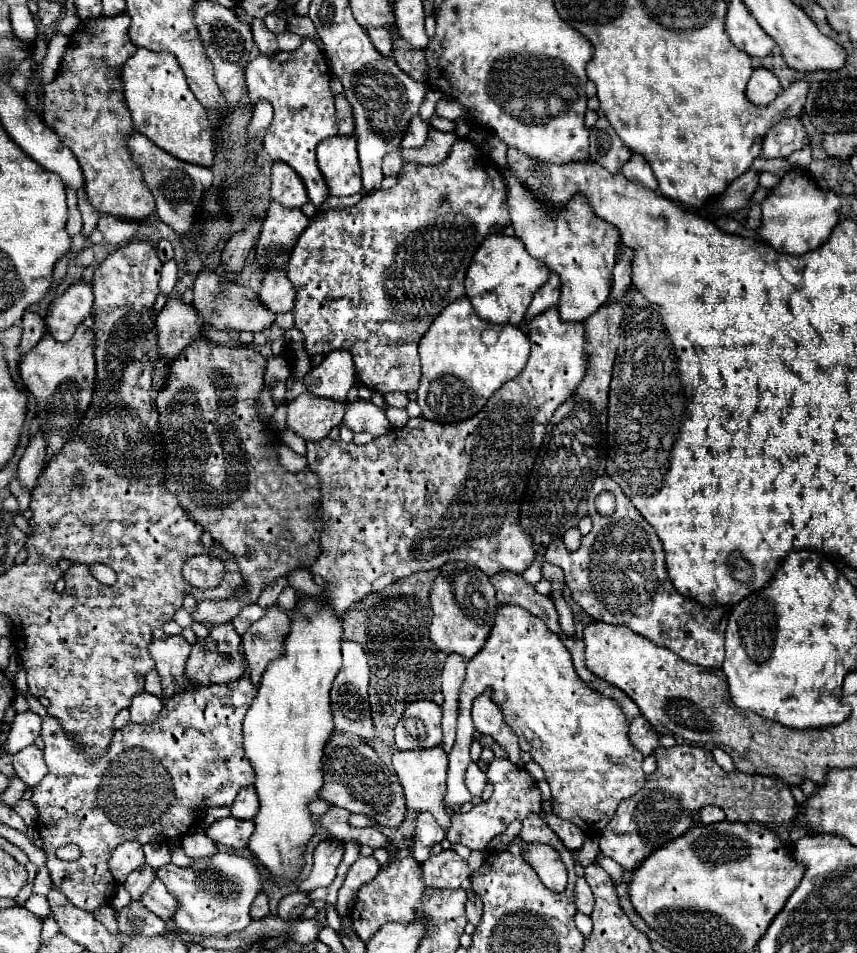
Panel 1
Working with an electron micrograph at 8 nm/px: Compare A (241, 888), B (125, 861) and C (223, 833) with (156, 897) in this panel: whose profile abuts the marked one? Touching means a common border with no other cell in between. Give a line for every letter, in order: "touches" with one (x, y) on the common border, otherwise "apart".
A: touches (171, 894)
B: apart
C: apart

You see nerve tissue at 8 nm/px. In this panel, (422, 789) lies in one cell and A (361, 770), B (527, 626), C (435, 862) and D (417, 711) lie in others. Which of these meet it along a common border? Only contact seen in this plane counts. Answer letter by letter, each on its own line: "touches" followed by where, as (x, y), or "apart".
A: touches (401, 786)
B: touches (446, 780)
C: apart
D: touches (419, 748)

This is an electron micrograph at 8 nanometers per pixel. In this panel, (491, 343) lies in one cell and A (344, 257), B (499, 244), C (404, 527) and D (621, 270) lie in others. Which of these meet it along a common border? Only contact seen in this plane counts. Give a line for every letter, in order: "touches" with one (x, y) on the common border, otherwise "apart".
A: touches (425, 332)
B: touches (486, 320)
C: touches (491, 395)
D: apart

